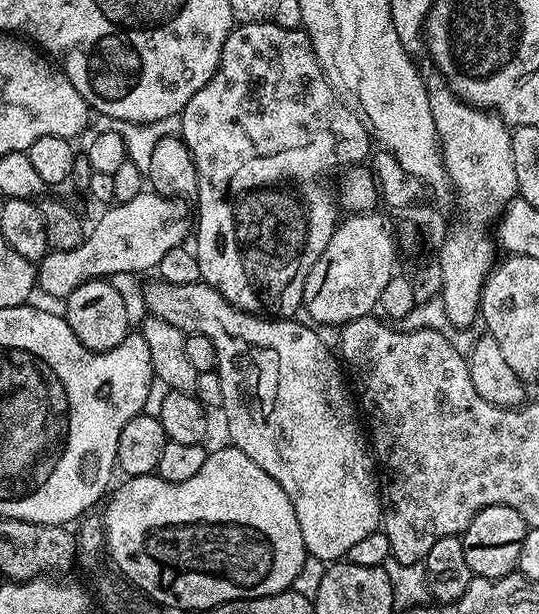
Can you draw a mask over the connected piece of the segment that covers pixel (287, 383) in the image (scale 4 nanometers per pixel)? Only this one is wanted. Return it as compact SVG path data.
M157 279L155 283L148 284L144 289L144 301L149 313L165 319L166 322L176 326L185 334L197 332L210 338L214 342L214 350L218 350L218 371L222 378L222 398L224 399L222 411L229 419L231 443L240 448L242 454L246 454L251 460L258 462L258 466L262 466L262 470L266 470L266 474L270 474L270 478L274 478L274 482L278 482L278 486L282 486L282 490L286 490L286 494L294 506L294 514L298 514L298 526L302 526L302 542L306 542L309 556L317 556L325 562L343 561L347 557L350 546L358 546L358 542L362 542L362 538L366 538L366 534L377 531L381 527L382 484L379 479L376 481L378 464L370 451L370 440L366 435L366 428L362 423L357 401L346 383L341 361L334 355L333 349L323 345L321 339L314 334L314 330L309 328L307 323L300 323L295 318L265 318L254 316L251 312L243 312L235 308L234 305L228 304L226 298L222 298L222 294L218 294L218 290L214 290L203 282L178 286Z

